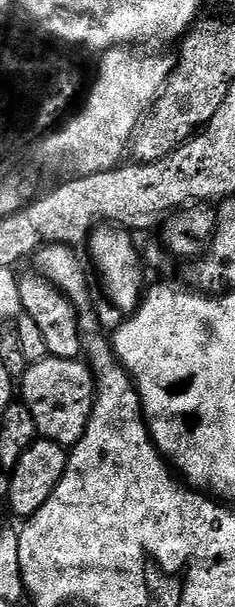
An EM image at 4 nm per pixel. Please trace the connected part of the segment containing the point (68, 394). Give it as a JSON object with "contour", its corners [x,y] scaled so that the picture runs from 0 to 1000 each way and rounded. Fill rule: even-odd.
{"contour":[[[200,588],[123,601],[81,623],[77,647],[94,666],[145,684],[157,715],[183,725],[226,727],[277,736],[323,733],[366,717],[391,672],[409,662],[409,624],[353,593]]]}

